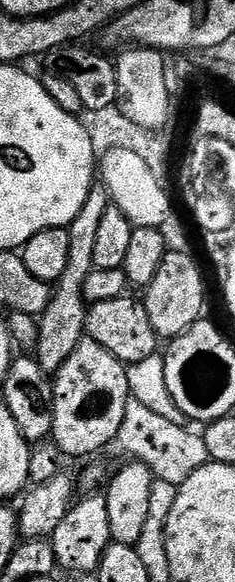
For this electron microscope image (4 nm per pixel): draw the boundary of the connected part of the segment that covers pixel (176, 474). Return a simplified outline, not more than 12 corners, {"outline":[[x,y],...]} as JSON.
{"outline":[[128,399],[117,448],[181,485],[209,462],[187,424]]}

